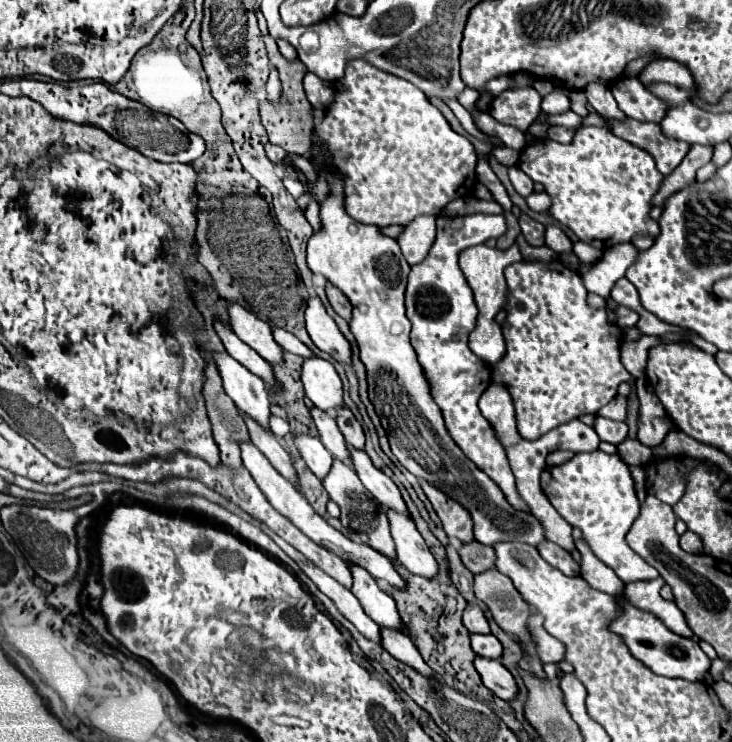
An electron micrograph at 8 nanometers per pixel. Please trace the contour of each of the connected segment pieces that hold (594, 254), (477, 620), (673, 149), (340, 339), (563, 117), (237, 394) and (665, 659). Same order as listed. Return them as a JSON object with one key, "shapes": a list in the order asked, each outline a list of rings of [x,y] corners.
{"shapes":[[[[577,242],[577,244],[575,244],[575,254],[577,254],[583,262],[597,262],[597,260],[601,260],[601,256],[603,256],[601,250],[597,250],[597,248],[593,248],[591,244],[585,244],[585,242]]],[[[467,606],[463,612],[463,624],[469,632],[477,632],[477,634],[491,634],[489,622],[483,616],[479,606]]],[[[627,118],[623,122],[619,122],[619,120],[609,120],[609,122],[611,122],[613,134],[647,150],[655,158],[659,172],[665,176],[669,176],[669,172],[673,172],[681,164],[681,160],[685,158],[685,154],[689,150],[689,144],[685,146],[685,142],[681,142],[681,140],[663,136],[659,124],[637,122],[631,118]]],[[[317,296],[309,298],[309,302],[307,302],[305,320],[307,320],[307,332],[319,350],[327,352],[339,364],[353,366],[351,342],[341,334],[335,320],[325,312],[325,306],[321,304],[321,300]]],[[[569,110],[563,114],[545,116],[545,122],[549,126],[563,126],[563,128],[569,128],[569,130],[577,130],[581,126],[583,118]]],[[[215,354],[217,368],[223,378],[223,388],[227,396],[237,404],[239,410],[249,414],[257,424],[269,430],[269,392],[259,376],[245,370],[237,360],[227,354]]],[[[621,598],[621,606],[625,612],[613,622],[613,632],[617,632],[625,640],[629,652],[633,652],[637,660],[641,660],[655,674],[667,678],[705,680],[705,674],[711,668],[711,660],[693,638],[681,638],[675,632],[669,632],[669,628],[665,628],[665,624],[661,624],[657,616],[631,606],[629,602],[625,602],[625,598]]]]}

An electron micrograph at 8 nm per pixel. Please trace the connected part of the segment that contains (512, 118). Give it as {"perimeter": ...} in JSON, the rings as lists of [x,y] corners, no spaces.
{"perimeter":[[[532,86],[508,89],[493,100],[491,116],[503,124],[521,126],[519,130],[527,132],[539,115],[541,102],[542,97]]]}

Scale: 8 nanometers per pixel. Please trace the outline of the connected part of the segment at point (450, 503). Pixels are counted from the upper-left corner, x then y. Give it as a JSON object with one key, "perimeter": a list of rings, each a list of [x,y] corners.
{"perimeter":[[[419,480],[423,492],[427,494],[427,498],[431,500],[437,516],[443,522],[443,530],[447,532],[447,536],[455,536],[459,538],[463,544],[473,542],[473,520],[469,516],[469,512],[457,504],[455,500],[447,498],[443,492],[439,492],[435,486],[427,484],[425,480]]]}

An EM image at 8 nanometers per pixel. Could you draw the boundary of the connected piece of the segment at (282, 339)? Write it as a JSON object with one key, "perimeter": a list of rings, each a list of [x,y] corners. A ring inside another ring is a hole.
{"perimeter":[[[273,328],[273,336],[275,336],[275,340],[287,350],[287,352],[293,352],[293,354],[297,354],[297,356],[301,356],[301,358],[309,358],[309,356],[315,356],[297,336],[293,336],[293,334],[289,334],[287,330],[281,330],[281,328]]]}

